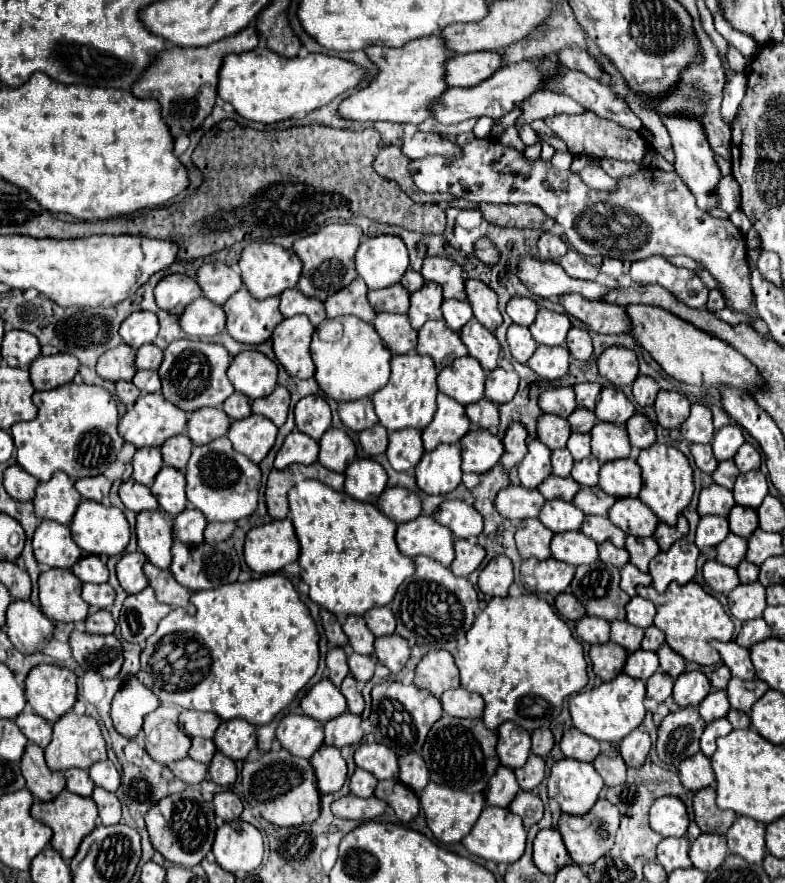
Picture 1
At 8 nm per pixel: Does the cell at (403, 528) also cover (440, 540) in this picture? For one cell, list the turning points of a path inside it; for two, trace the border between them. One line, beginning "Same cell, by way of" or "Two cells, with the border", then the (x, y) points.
Same cell, by way of (420, 537)

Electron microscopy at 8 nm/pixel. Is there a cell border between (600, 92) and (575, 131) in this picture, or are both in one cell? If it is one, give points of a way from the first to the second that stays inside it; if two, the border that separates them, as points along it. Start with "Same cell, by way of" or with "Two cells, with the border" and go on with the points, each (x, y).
Two cells, with the border (585, 110), (592, 110), (594, 113), (596, 113), (597, 116), (608, 118), (609, 120), (618, 123), (618, 125), (621, 125), (628, 129), (640, 131)

